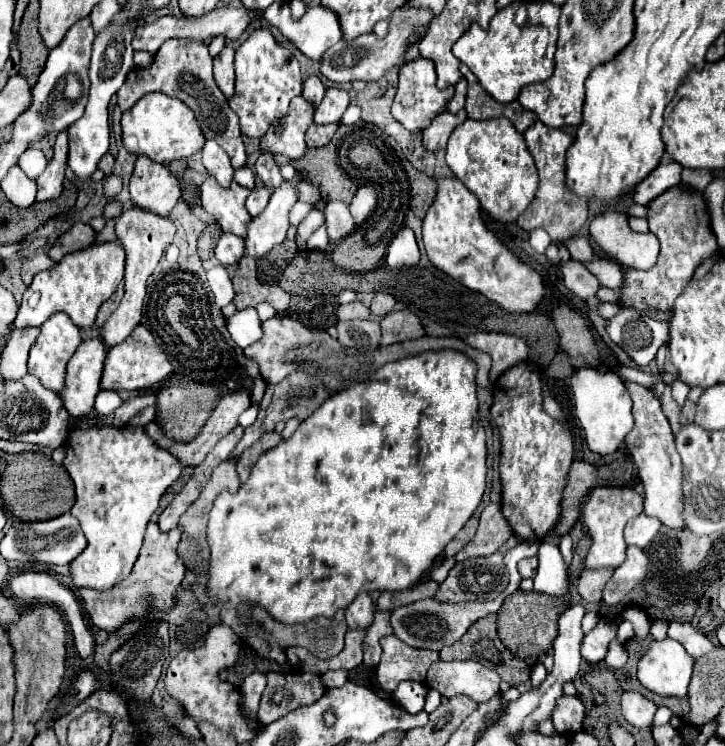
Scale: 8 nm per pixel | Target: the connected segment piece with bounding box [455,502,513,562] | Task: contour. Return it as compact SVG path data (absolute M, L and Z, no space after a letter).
M491 502L481 514L475 538L455 556L455 560L463 562L471 556L489 556L497 552L511 536L513 530L501 512L501 502Z

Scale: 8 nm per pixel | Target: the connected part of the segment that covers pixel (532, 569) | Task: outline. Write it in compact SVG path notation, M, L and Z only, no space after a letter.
M533 556L533 558L523 558L523 560L519 562L519 572L521 572L523 578L533 578L535 572L537 572L537 556Z

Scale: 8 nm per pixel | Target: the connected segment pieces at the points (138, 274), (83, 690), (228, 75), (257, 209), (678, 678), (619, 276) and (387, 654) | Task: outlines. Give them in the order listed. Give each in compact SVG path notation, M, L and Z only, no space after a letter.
M131 208L117 218L117 236L119 236L119 240L121 240L125 252L127 252L127 270L125 270L125 296L123 296L119 308L101 326L101 340L107 348L121 344L133 332L133 328L141 322L145 299L145 282L153 274L159 258L163 256L169 242L173 240L173 234L175 234L173 222L165 216L153 214L149 210Z
M81 670L77 676L75 676L75 682L73 682L73 688L75 688L75 698L77 700L83 700L87 698L89 694L95 692L97 688L97 676L93 670Z
M225 46L225 52L213 60L213 74L219 90L231 98L233 96L233 86L235 86L235 68L233 68L233 50Z
M259 184L255 190L251 190L251 194L247 198L247 204L245 204L247 206L247 212L251 216L259 216L263 212L263 208L267 206L269 196L271 196L271 190L267 186L261 186Z
M665 638L661 642L653 640L649 650L641 656L641 660L637 664L637 680L641 682L641 686L645 686L647 690L651 690L655 694L683 698L683 696L687 696L691 670L693 670L693 658L685 652L685 648L681 644L677 644L671 638Z
M587 260L587 262L581 262L591 274L597 276L599 284L605 286L605 288L611 288L615 290L617 286L623 284L623 272L621 272L621 266L613 260Z
M393 634L381 638L381 648L383 656L377 666L377 682L385 692L393 692L403 680L415 680L423 684L429 666L439 660L437 652L409 648Z

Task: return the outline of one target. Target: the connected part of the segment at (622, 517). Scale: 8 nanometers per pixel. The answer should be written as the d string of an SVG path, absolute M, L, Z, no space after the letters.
M597 486L589 490L587 498L581 504L581 522L587 528L593 544L585 558L585 568L617 568L625 560L627 544L623 540L623 528L627 520L643 512L643 496L633 488L611 488Z

